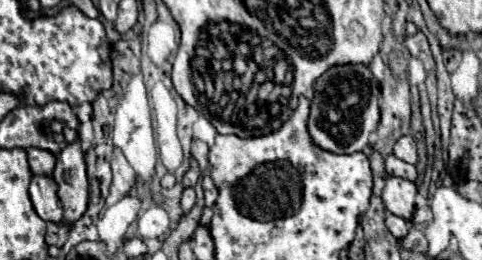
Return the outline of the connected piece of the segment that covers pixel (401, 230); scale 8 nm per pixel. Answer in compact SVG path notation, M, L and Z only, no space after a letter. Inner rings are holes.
M386 212L386 226L398 240L402 240L408 232L408 222L396 214L390 214L390 212Z

